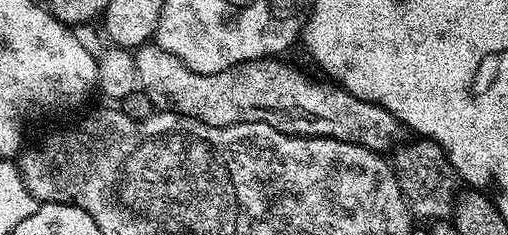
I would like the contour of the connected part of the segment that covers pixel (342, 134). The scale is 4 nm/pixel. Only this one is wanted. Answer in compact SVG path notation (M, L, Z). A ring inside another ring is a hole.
M155 42L140 45L135 49L136 79L139 91L148 95L148 100L160 110L177 112L183 116L194 118L198 122L206 122L212 128L225 128L235 124L249 124L262 122L274 126L280 132L291 136L329 136L342 142L350 142L362 146L371 152L388 154L397 146L405 143L406 129L399 120L382 106L374 102L366 102L354 98L345 88L332 82L319 84L311 80L302 72L291 68L278 58L265 58L263 60L249 60L246 64L237 64L227 72L218 74L200 74L190 69L174 54L167 53Z

